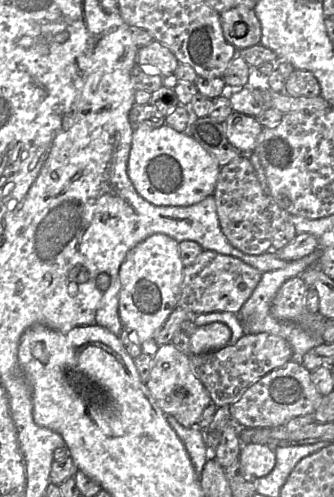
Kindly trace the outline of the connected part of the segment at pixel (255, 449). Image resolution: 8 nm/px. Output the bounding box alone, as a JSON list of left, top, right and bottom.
[238,443,276,478]

